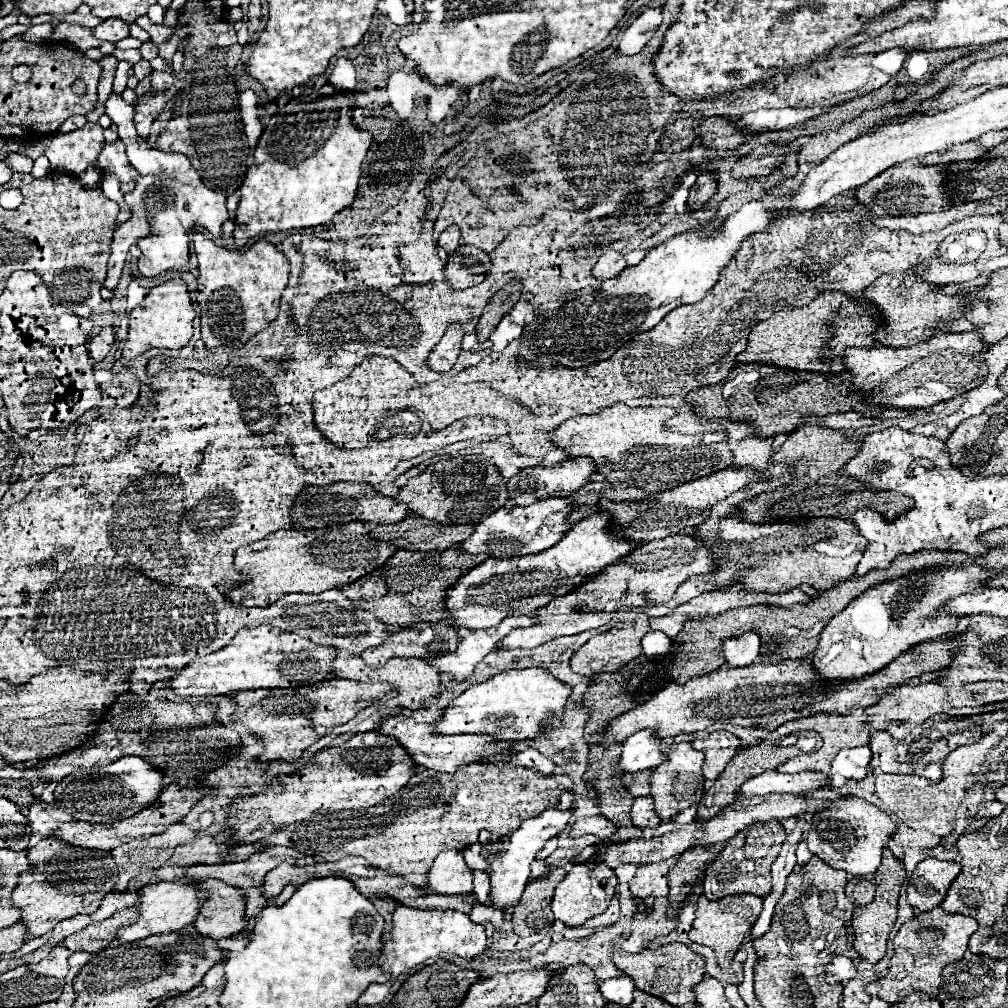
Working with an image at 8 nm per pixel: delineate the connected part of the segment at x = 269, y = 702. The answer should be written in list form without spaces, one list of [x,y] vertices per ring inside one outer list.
[[[326,679],[308,687],[296,689],[258,689],[240,691],[232,697],[238,701],[234,721],[244,727],[252,727],[258,739],[264,741],[264,763],[270,761],[296,761],[302,753],[314,745],[332,727],[348,723],[362,709],[386,699],[396,697],[396,687],[388,683],[360,683],[348,679]]]

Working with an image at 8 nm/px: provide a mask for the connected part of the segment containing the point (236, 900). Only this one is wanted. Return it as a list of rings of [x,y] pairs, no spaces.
[[[218,879],[202,881],[198,887],[210,891],[210,899],[202,905],[194,921],[196,931],[212,939],[228,939],[246,931],[246,897],[242,889]]]

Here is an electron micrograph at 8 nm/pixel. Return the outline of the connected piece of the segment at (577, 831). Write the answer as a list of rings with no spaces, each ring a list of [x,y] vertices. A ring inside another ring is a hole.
[[[604,815],[598,817],[588,817],[588,819],[578,819],[572,827],[570,827],[570,835],[572,837],[582,837],[584,833],[596,835],[602,841],[608,841],[614,833],[616,833],[616,825],[612,821],[608,821]]]

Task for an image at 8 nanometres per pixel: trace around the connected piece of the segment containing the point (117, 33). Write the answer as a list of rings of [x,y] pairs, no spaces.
[[[106,19],[102,25],[98,25],[94,29],[94,35],[100,39],[100,41],[120,41],[124,37],[128,37],[128,23],[120,21],[120,19]]]

